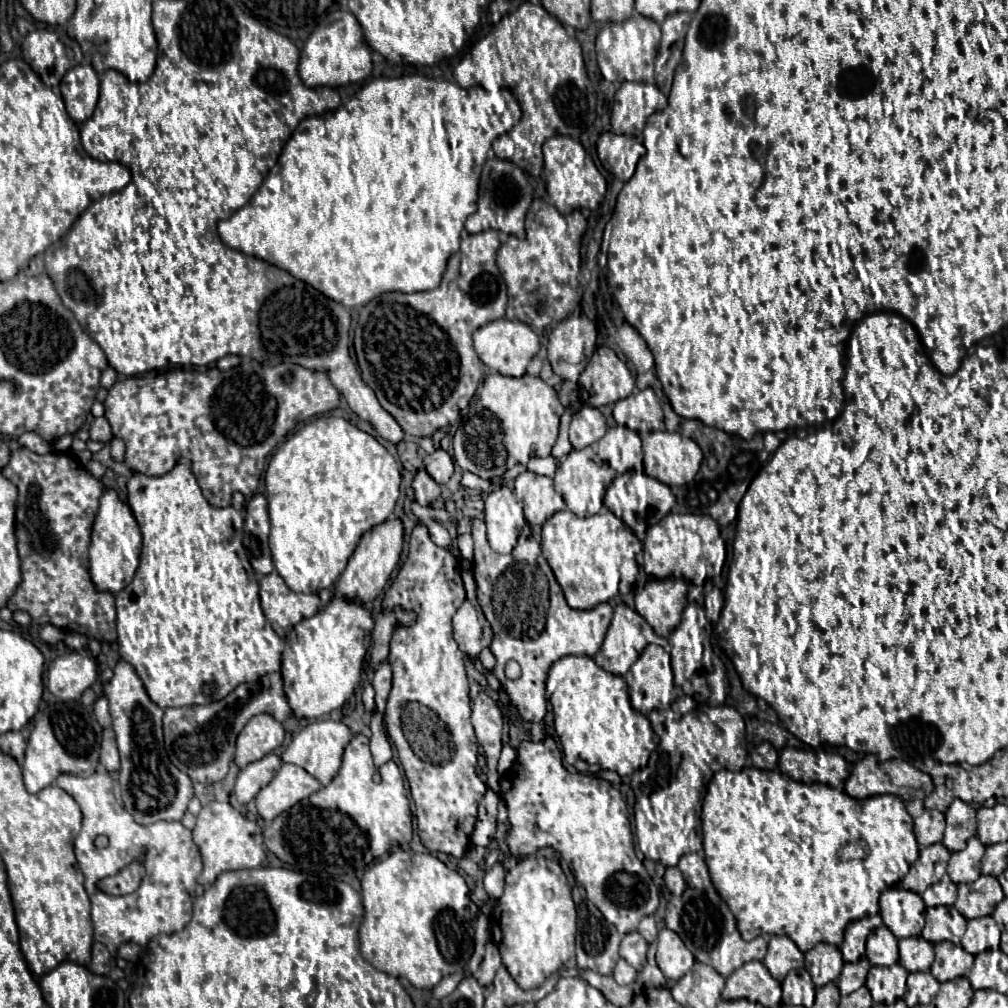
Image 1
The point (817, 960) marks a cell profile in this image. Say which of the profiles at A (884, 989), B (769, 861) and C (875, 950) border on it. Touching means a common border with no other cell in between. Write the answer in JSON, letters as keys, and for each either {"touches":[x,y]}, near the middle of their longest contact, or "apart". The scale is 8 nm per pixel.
{"A":"apart","B":{"touches":[823,942]},"C":"apart"}

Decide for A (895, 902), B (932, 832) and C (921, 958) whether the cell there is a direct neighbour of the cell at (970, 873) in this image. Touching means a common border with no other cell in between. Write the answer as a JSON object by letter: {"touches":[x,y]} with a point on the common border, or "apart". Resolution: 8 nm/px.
{"A":"apart","B":"apart","C":"apart"}

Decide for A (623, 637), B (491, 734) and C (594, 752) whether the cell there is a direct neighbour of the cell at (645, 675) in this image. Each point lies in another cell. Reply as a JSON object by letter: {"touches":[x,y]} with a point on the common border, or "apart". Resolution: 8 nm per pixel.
{"A":{"touches":[641,653]},"B":"apart","C":{"touches":[629,698]}}

